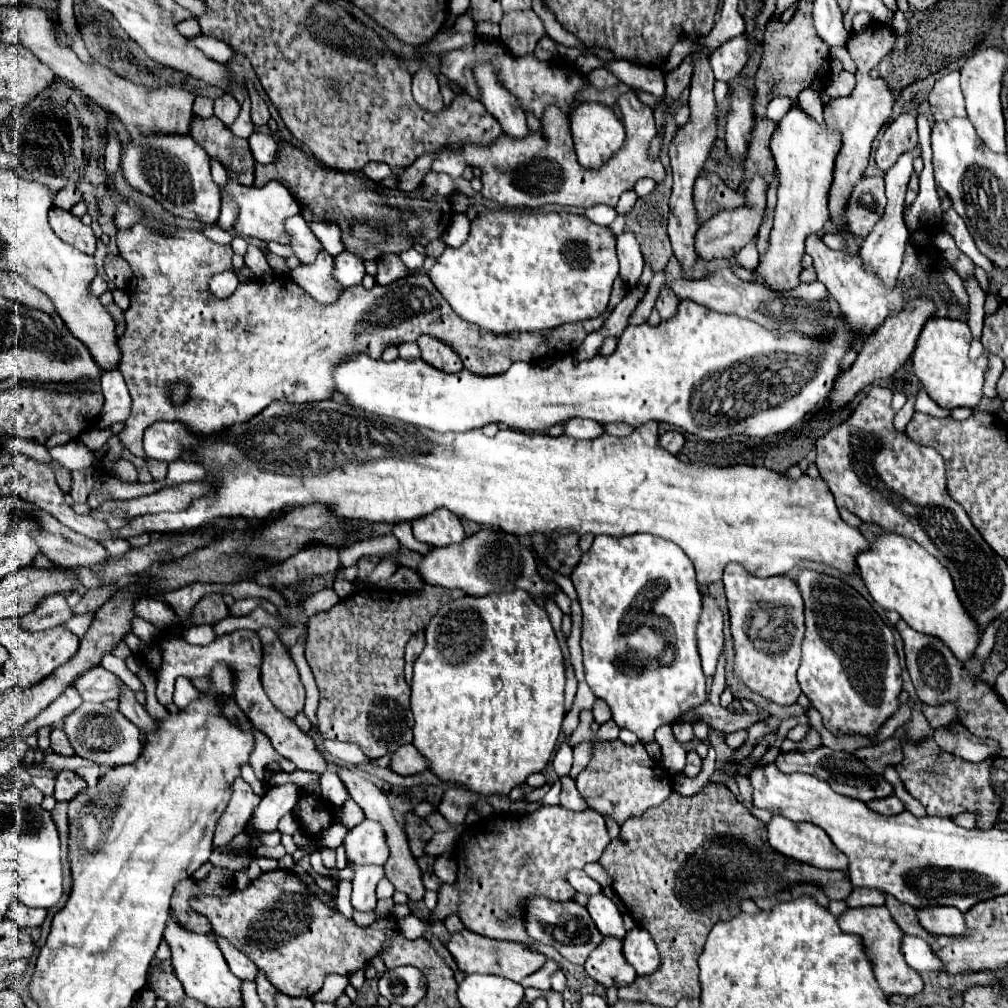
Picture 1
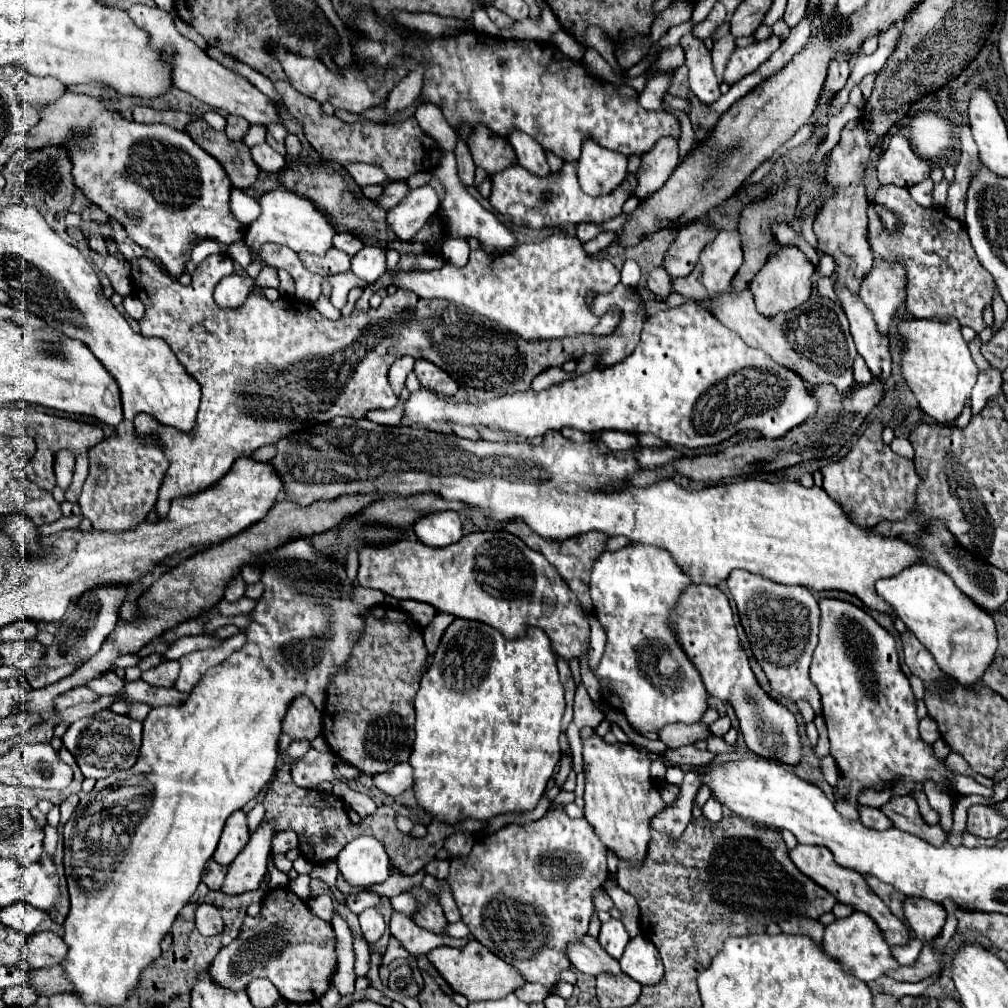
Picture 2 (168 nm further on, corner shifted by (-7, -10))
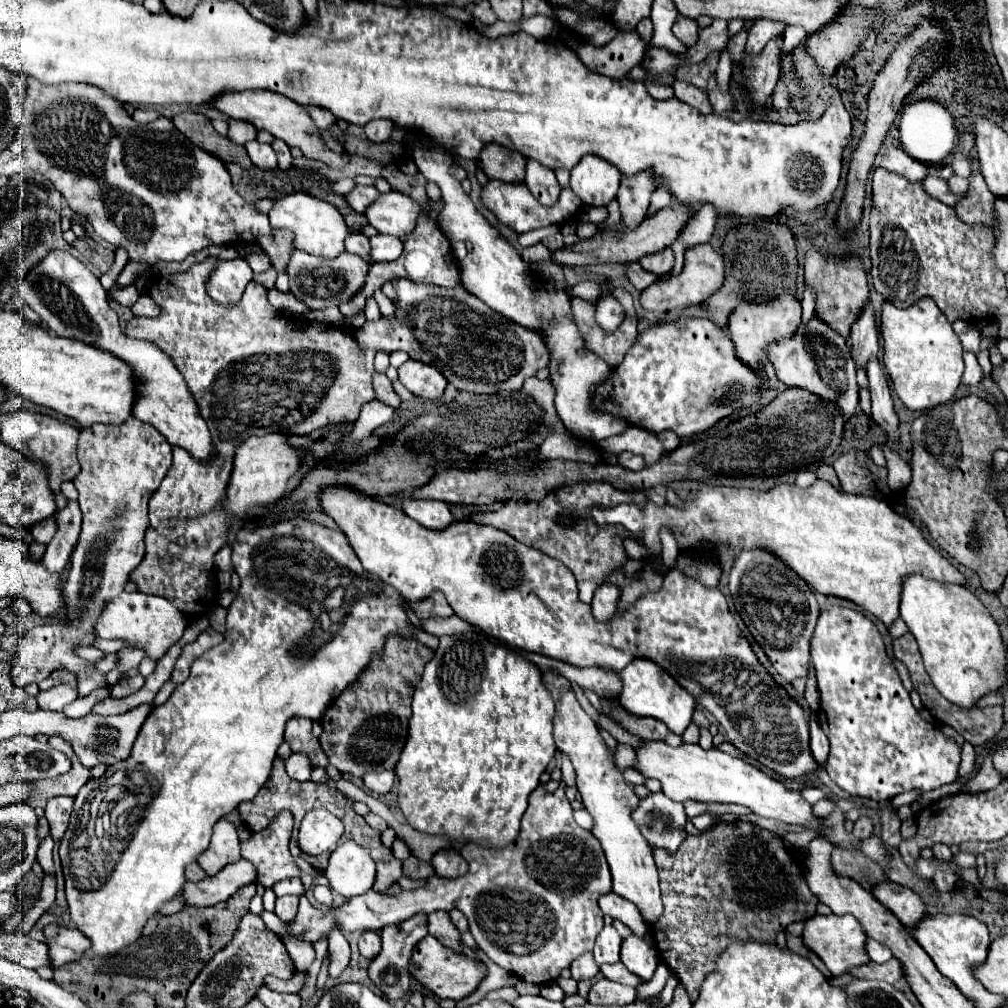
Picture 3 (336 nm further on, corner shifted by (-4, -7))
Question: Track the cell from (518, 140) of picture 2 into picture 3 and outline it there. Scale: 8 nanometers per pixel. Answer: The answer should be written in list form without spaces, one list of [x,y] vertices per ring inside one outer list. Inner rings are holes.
[[[529,159],[527,163],[527,177],[525,177],[525,185],[529,187],[529,191],[533,193],[533,197],[545,205],[545,207],[553,207],[559,199],[559,183],[555,179],[555,173],[547,167],[543,167],[541,163],[535,163]]]

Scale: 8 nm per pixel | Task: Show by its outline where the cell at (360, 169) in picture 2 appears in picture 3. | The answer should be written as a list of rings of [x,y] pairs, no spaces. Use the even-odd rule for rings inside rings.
[[[241,91],[241,93],[231,93],[231,95],[221,95],[213,107],[217,107],[221,113],[225,113],[231,119],[243,119],[253,123],[257,129],[269,131],[273,137],[283,139],[289,147],[299,147],[305,157],[317,159],[327,163],[329,167],[343,167],[347,163],[345,155],[333,153],[325,141],[321,139],[321,131],[313,123],[313,119],[307,115],[303,107],[297,103],[291,103],[291,99],[283,99],[283,95],[275,93],[263,93],[263,91]]]

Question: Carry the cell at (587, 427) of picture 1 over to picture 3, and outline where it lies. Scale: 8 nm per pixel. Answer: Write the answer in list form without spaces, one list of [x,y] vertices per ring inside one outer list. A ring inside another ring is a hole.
[[[629,427],[625,433],[603,439],[597,443],[603,453],[613,453],[619,455],[623,451],[631,451],[635,455],[641,455],[647,461],[647,467],[657,463],[663,455],[667,455],[663,443],[659,437],[651,431],[645,431],[641,427]]]

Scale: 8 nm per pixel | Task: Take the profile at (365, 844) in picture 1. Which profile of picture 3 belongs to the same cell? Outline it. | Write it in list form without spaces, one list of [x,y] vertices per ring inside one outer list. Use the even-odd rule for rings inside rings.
[[[353,841],[341,843],[329,857],[325,869],[329,885],[339,895],[351,899],[369,891],[375,883],[375,863],[367,851]]]

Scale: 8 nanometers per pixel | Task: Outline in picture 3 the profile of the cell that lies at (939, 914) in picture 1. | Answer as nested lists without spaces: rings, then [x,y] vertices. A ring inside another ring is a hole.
[[[883,881],[873,887],[873,897],[883,903],[905,927],[915,927],[915,923],[925,915],[925,903],[907,887],[893,881]]]

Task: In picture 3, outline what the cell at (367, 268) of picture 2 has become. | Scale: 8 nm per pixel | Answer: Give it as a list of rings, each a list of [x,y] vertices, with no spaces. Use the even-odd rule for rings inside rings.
[[[375,235],[371,237],[371,261],[395,261],[403,247],[395,235]]]

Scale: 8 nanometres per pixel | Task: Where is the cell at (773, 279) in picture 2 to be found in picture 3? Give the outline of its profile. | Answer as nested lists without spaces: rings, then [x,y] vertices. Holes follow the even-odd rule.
[[[777,297],[771,303],[761,303],[761,305],[753,305],[753,303],[739,303],[737,309],[733,311],[733,315],[729,317],[729,337],[735,345],[735,355],[739,361],[743,361],[747,367],[751,367],[753,371],[761,371],[765,373],[763,361],[767,359],[767,349],[771,343],[779,341],[779,339],[789,339],[791,335],[795,335],[797,327],[801,323],[801,305],[795,297]]]

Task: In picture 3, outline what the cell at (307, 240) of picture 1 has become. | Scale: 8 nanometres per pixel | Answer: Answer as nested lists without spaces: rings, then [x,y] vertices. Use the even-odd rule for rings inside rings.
[[[295,251],[287,267],[291,293],[309,309],[327,309],[351,301],[353,295],[363,289],[367,273],[369,263],[365,263],[359,255],[351,253],[341,253],[337,259],[323,259],[303,251]]]

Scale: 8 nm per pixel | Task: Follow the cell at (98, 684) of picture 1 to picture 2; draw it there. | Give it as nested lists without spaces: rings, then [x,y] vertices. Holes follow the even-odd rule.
[[[80,686],[80,688],[74,688],[74,690],[66,692],[66,694],[62,694],[62,696],[58,698],[58,702],[56,702],[56,710],[64,710],[64,708],[68,708],[68,706],[82,704],[82,702],[96,702],[98,698],[100,698],[100,696],[98,696],[94,690],[90,690],[88,686]]]

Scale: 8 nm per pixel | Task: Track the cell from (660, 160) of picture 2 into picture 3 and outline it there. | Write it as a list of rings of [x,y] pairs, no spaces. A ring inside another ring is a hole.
[[[643,171],[629,179],[621,179],[617,201],[621,207],[623,223],[629,229],[637,227],[645,219],[645,213],[649,207],[649,197],[653,191],[655,191],[655,185],[653,185],[651,171]]]

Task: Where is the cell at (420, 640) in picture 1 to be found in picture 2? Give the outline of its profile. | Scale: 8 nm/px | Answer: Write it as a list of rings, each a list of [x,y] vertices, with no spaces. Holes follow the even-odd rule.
[[[438,612],[438,614],[436,614],[436,618],[434,618],[426,628],[424,628],[424,644],[426,644],[426,648],[428,648],[428,654],[430,654],[430,656],[436,652],[438,642],[440,642],[440,638],[442,638],[444,630],[448,628],[448,624],[450,624],[452,620],[454,620],[454,616]]]

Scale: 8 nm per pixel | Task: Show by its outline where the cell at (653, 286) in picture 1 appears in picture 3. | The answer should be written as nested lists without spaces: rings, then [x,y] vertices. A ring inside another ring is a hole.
[[[667,247],[659,253],[653,253],[653,255],[645,255],[643,259],[639,259],[641,267],[649,273],[655,273],[655,275],[665,275],[669,273],[669,269],[673,267],[673,261],[675,261],[675,255],[673,251]]]

